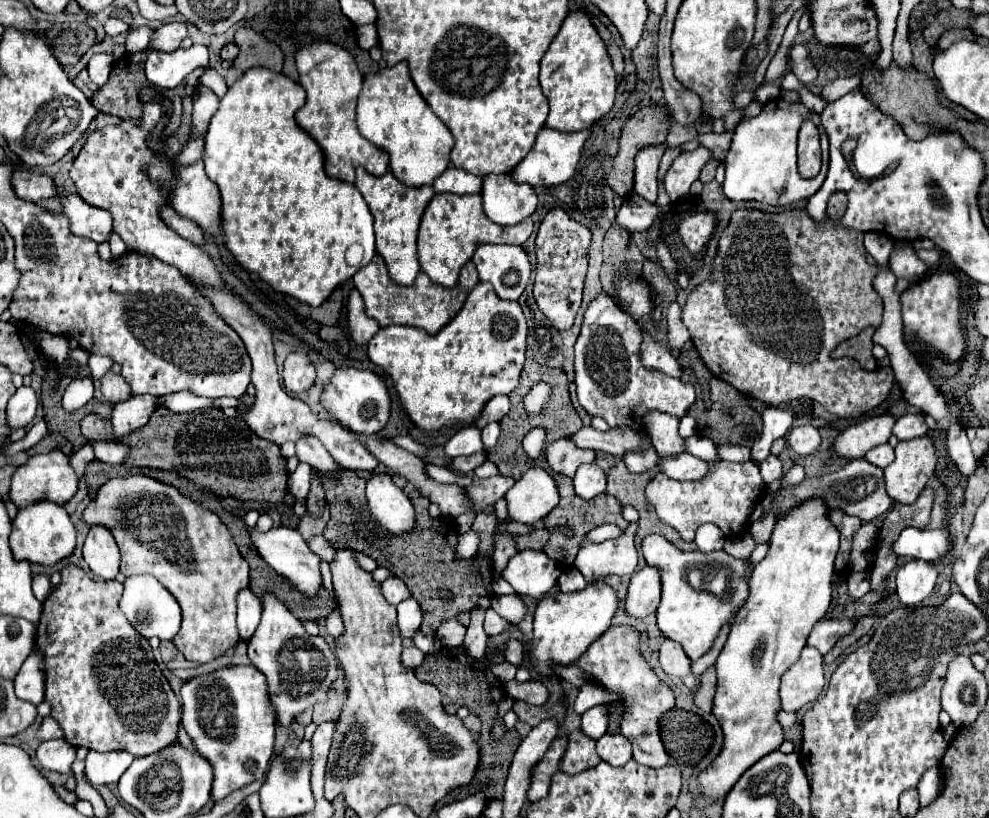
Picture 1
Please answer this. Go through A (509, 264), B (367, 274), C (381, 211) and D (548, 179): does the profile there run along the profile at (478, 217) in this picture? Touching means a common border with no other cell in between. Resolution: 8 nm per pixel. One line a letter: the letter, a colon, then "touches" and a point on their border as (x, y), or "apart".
A: touches (495, 243)
B: touches (443, 285)
C: touches (418, 230)
D: apart

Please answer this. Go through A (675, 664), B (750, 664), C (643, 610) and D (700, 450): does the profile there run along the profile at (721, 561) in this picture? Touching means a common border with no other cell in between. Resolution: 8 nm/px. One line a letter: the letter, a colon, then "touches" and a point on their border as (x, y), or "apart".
A: touches (682, 648)
B: touches (746, 596)
C: touches (659, 584)
D: apart

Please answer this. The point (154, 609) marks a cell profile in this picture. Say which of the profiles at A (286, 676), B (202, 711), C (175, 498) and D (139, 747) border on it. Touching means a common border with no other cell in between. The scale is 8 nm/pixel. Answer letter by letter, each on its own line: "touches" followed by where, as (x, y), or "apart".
A: apart
B: apart
C: touches (168, 591)
D: touches (119, 607)

